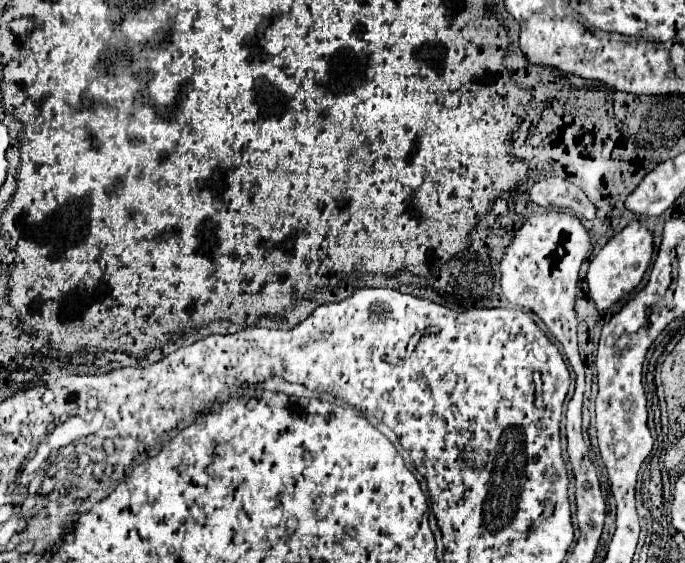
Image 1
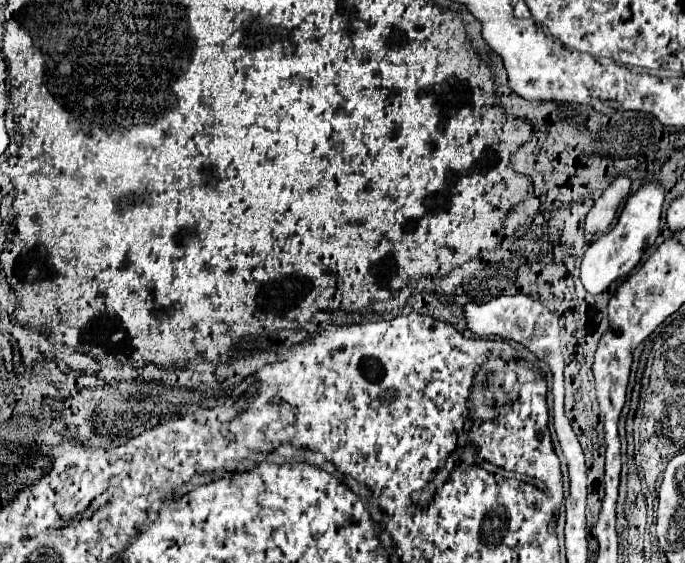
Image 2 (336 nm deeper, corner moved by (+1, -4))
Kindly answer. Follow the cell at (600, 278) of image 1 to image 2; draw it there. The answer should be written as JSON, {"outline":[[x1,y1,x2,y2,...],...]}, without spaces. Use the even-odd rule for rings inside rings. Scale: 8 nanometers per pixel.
{"outline":[[645,184,635,194,629,196,621,210,615,228,593,242,581,260,581,282,589,294,603,294,615,280,629,276,629,272,639,264,645,248,659,236,659,218,663,206,663,188,659,184]]}

